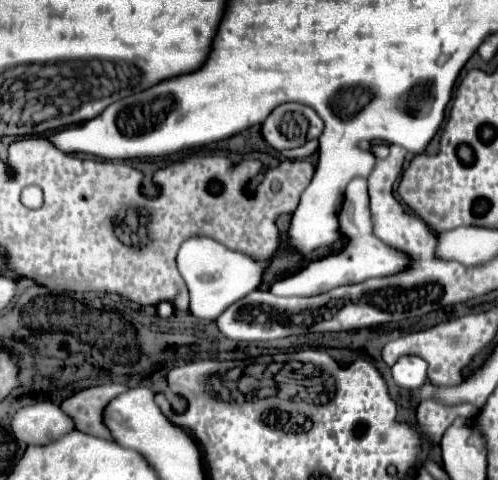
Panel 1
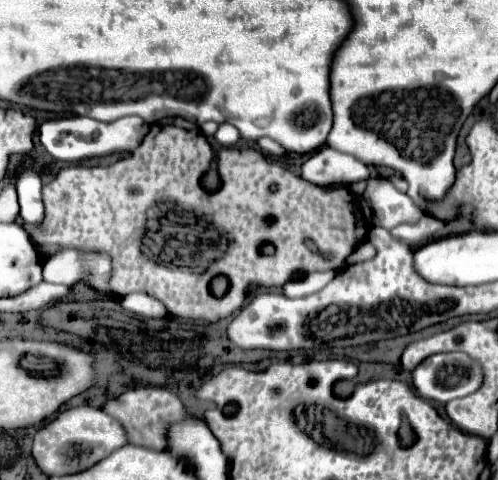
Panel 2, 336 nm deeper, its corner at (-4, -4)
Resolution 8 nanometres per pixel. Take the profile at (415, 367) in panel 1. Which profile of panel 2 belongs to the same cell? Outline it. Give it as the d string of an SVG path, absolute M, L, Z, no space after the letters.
M448 352L448 354L432 354L428 356L414 372L414 386L416 392L426 398L440 404L446 404L450 400L468 396L470 392L476 392L482 384L482 366L476 360L470 360L464 352Z

